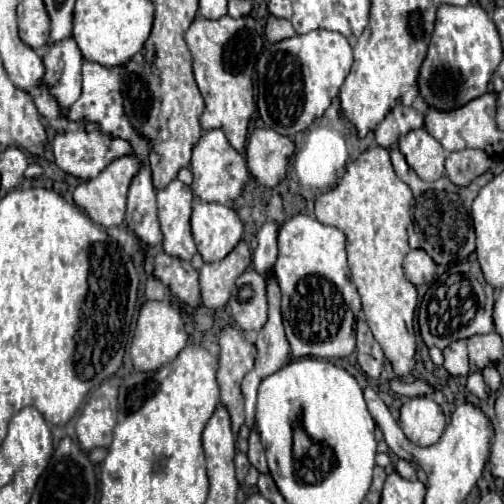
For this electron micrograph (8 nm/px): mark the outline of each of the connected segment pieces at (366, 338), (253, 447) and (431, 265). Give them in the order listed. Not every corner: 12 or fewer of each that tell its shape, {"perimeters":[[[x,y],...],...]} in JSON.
{"perimeters":[[[357,318],[357,362],[369,378],[379,378],[385,354],[367,322]],[[259,432],[249,436],[249,462],[259,472],[269,472]],[[421,250],[403,260],[405,278],[415,286],[433,282],[437,264]]]}

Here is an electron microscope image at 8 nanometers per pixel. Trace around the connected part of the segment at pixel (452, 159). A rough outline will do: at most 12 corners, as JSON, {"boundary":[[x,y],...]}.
{"boundary":[[483,150],[447,156],[445,174],[467,188],[485,174],[491,160]]}

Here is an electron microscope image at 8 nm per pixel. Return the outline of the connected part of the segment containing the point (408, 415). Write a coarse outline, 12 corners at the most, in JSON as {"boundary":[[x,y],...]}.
{"boundary":[[427,398],[401,406],[399,424],[417,446],[445,430],[441,406]]}

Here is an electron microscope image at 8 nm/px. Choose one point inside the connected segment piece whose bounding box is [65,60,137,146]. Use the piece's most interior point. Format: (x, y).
(101, 102)

